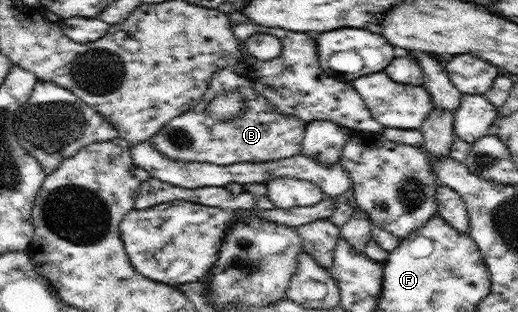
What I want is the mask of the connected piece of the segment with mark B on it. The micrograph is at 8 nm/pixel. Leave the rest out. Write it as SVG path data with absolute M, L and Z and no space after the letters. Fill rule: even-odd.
M224 68L214 74L196 108L161 126L149 141L164 156L183 163L203 162L220 166L239 162L259 163L290 158L300 153L306 125L306 121L278 113L278 109L266 101L266 96L255 91L247 75L238 75L233 69ZM222 93L244 95L244 113L240 117L222 122L214 120L208 113L212 100Z

